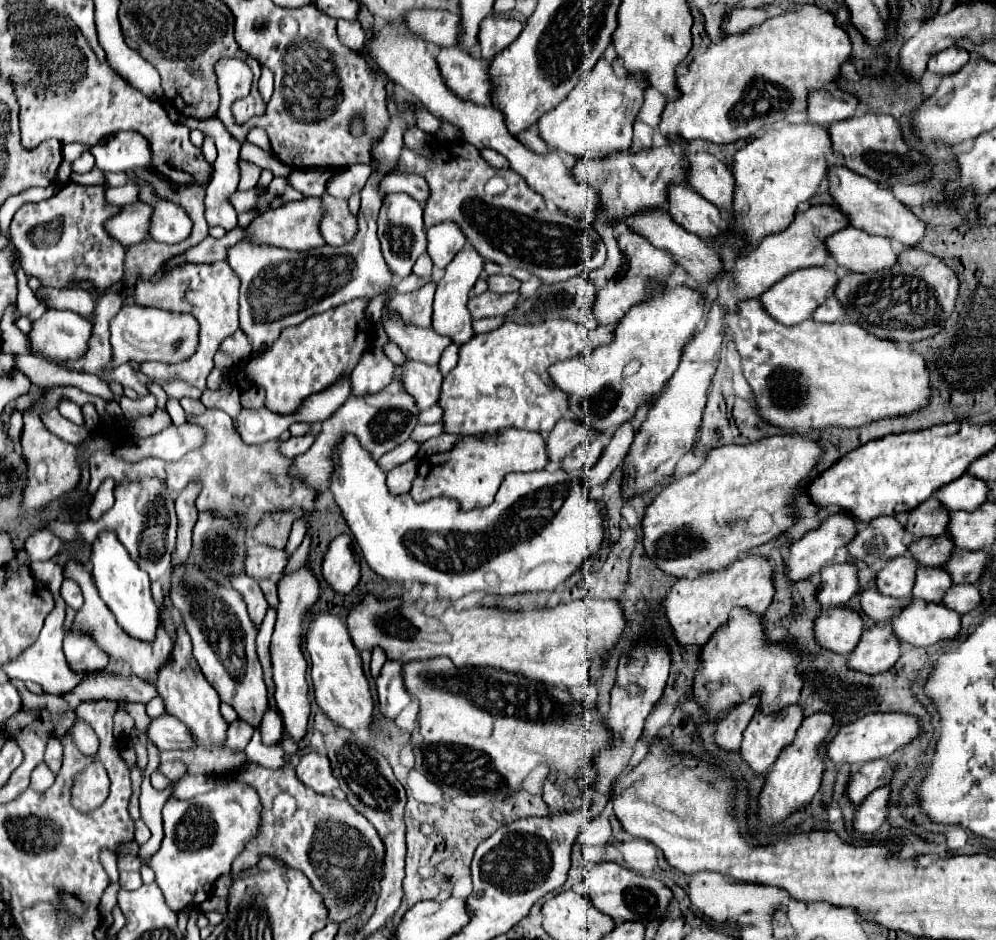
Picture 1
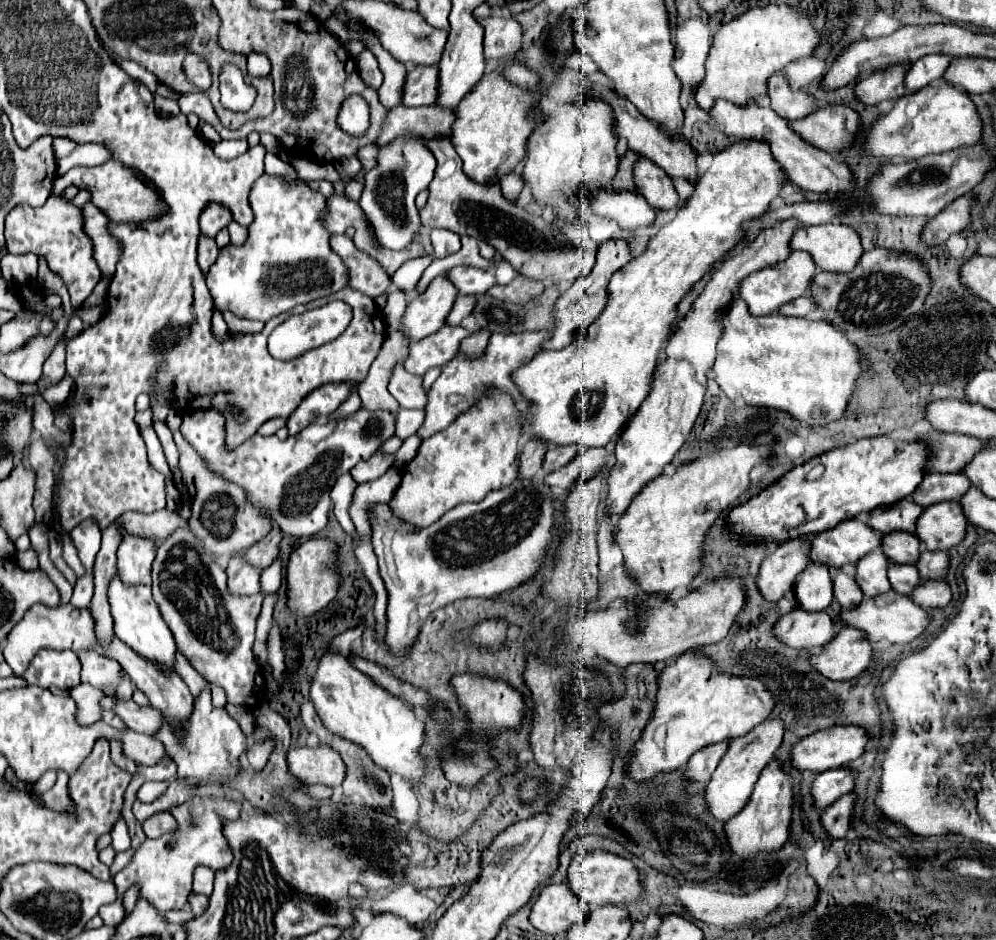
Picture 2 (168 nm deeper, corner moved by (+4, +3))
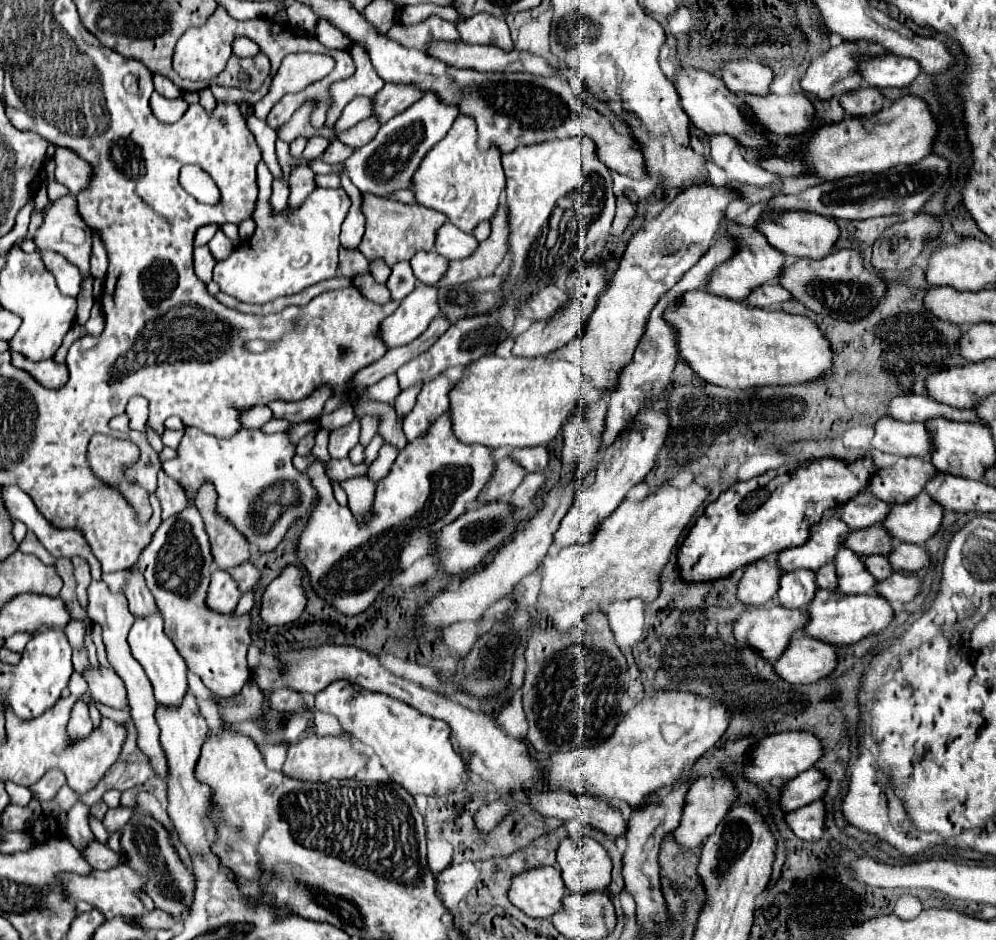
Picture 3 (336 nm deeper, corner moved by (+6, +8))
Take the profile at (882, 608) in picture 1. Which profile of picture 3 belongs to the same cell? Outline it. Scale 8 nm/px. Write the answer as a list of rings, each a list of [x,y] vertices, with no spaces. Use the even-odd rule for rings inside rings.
[[[823,565],[823,569],[817,569],[817,585],[821,589],[829,589],[829,591],[837,591],[837,573],[835,573],[835,565]]]

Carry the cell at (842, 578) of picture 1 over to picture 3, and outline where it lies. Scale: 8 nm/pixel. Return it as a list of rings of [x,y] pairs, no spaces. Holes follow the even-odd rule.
[[[797,569],[797,571],[787,571],[781,577],[781,587],[779,587],[779,603],[783,607],[791,609],[805,609],[815,593],[817,593],[817,583],[815,583],[815,571],[811,569]]]

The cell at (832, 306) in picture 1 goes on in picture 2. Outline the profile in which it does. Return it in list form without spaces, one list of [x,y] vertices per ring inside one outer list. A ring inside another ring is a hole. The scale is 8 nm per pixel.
[[[801,296],[801,298],[795,298],[793,302],[787,302],[785,306],[781,306],[779,314],[785,314],[785,316],[805,316],[809,312],[813,312],[817,308],[815,300],[811,296]]]

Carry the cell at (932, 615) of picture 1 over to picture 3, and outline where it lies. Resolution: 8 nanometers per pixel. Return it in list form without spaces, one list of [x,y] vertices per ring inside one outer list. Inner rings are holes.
[[[819,589],[819,593],[815,595],[815,601],[811,601],[809,617],[811,617],[811,621],[805,627],[807,635],[817,637],[817,639],[825,639],[835,645],[851,645],[851,643],[861,641],[863,637],[877,635],[877,633],[885,631],[889,627],[889,623],[893,621],[895,613],[893,613],[891,605],[881,595],[851,597],[851,595]]]

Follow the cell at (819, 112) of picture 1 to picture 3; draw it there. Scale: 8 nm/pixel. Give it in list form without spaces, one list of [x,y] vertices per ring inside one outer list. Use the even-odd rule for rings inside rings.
[[[727,61],[723,73],[725,85],[737,93],[751,93],[765,97],[771,93],[771,81],[773,81],[773,69],[761,63],[751,63],[751,61]]]

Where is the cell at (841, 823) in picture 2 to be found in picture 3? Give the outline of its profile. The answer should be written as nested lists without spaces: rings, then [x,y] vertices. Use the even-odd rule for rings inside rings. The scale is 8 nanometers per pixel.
[[[815,801],[807,807],[787,813],[785,821],[799,839],[819,841],[825,833],[825,813],[825,801]]]

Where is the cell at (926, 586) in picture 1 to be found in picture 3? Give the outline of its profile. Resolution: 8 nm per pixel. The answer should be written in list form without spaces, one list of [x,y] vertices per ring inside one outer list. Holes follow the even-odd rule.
[[[871,555],[867,557],[867,571],[871,571],[877,579],[887,579],[893,575],[893,569],[889,565],[889,559],[883,555]]]

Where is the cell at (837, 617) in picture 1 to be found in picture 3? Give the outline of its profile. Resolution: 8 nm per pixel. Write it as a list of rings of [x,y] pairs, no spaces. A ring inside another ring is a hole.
[[[749,607],[735,623],[735,637],[747,641],[753,649],[757,649],[771,663],[783,655],[795,631],[801,631],[809,621],[805,609],[785,609],[785,607]]]

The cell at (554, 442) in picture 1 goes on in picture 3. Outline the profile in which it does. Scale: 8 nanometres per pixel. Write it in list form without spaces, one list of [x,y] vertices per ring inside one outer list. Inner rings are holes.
[[[501,457],[497,461],[497,467],[495,467],[487,493],[481,493],[477,503],[487,503],[493,499],[509,497],[521,485],[525,475],[527,475],[527,471],[517,461],[513,461],[511,457]]]

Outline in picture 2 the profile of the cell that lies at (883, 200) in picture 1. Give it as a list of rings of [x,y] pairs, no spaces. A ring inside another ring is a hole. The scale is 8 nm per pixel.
[[[715,100],[713,108],[707,112],[709,114],[709,124],[717,128],[721,134],[727,138],[733,138],[735,142],[745,142],[745,140],[757,140],[757,142],[767,142],[769,150],[775,158],[775,162],[781,166],[781,170],[787,174],[789,182],[795,182],[803,190],[811,192],[847,192],[853,190],[853,176],[845,164],[835,162],[827,152],[821,152],[819,148],[813,148],[811,144],[803,142],[793,130],[789,130],[787,120],[777,116],[767,102],[757,102],[751,100],[745,106],[737,106],[729,100]]]

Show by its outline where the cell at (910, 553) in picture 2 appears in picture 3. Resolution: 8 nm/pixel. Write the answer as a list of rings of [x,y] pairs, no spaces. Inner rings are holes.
[[[875,525],[867,529],[853,531],[851,537],[847,537],[847,547],[859,555],[887,555],[893,551],[893,537],[887,533],[885,527]]]

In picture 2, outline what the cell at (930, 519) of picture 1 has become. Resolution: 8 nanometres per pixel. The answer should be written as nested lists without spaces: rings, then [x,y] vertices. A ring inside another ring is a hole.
[[[909,496],[909,498],[903,498],[901,502],[895,502],[893,506],[881,506],[877,510],[871,510],[867,524],[873,526],[873,530],[879,530],[881,534],[889,534],[895,530],[913,532],[921,512],[923,508],[917,506]]]

